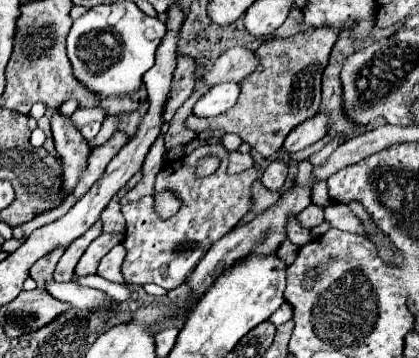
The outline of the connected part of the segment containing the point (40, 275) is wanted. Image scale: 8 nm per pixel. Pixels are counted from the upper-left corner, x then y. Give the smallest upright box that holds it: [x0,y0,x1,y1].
[30,246,66,288]

